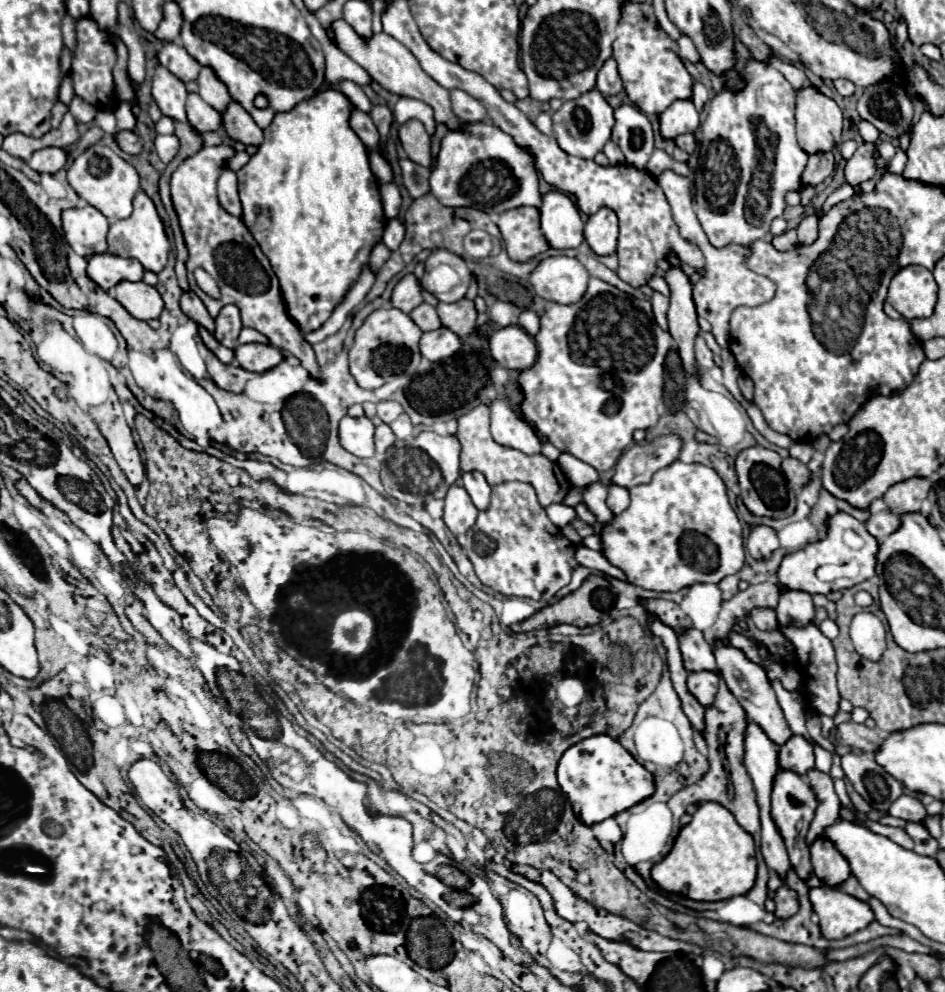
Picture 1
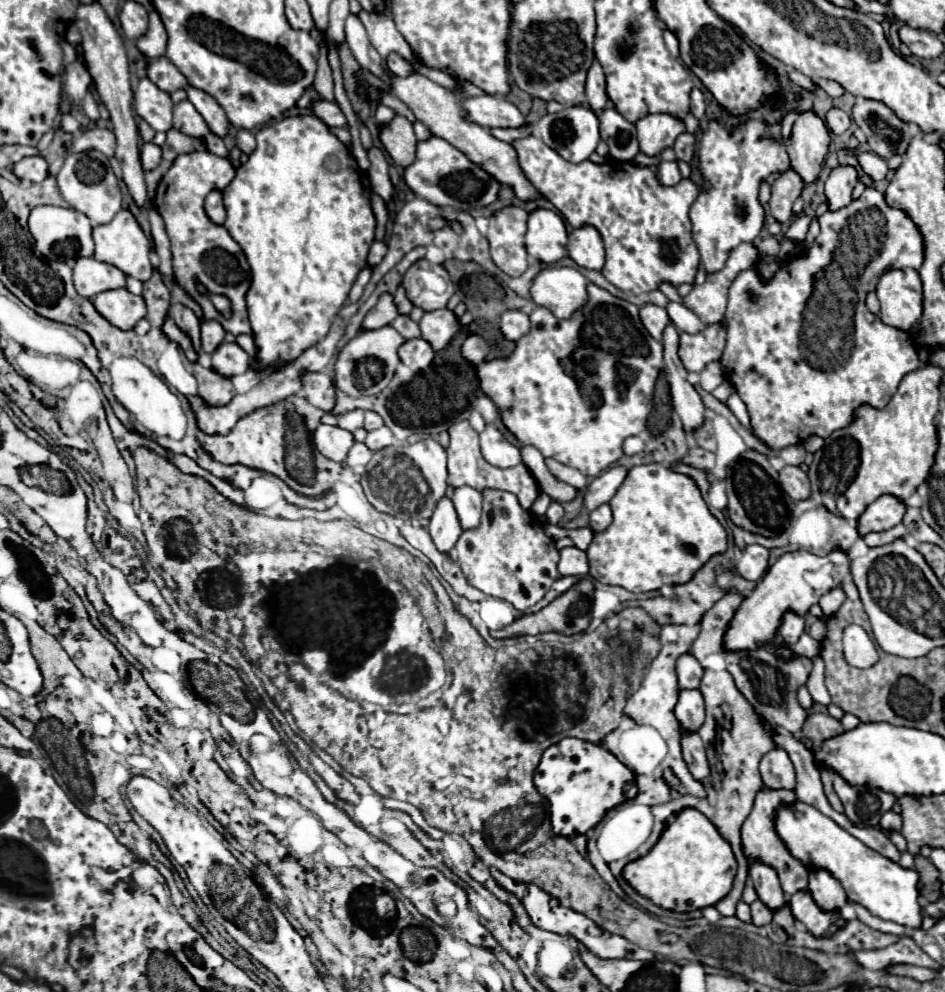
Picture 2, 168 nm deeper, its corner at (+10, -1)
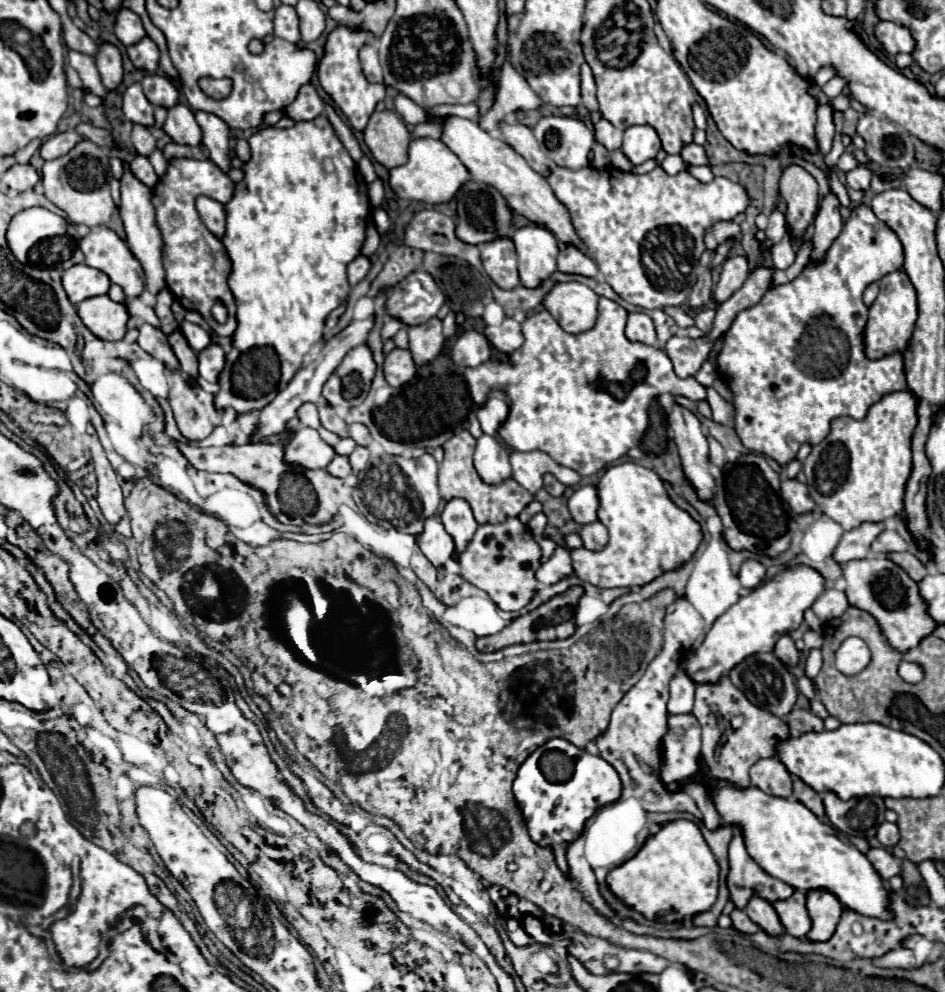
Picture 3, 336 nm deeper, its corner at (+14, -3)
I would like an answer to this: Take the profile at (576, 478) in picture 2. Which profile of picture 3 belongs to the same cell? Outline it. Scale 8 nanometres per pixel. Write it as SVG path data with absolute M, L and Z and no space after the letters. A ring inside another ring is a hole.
M514 451L510 455L510 463L512 463L512 477L532 495L540 489L544 473L556 475L558 481L562 481L564 485L576 485L580 481L580 475L576 471L558 465L548 453L542 451L528 451L528 453Z

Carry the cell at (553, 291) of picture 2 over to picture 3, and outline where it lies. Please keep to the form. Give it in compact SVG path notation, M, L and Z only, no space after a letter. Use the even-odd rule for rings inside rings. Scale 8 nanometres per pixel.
M576 281L558 283L544 299L544 307L564 331L582 333L594 327L598 317L598 295Z

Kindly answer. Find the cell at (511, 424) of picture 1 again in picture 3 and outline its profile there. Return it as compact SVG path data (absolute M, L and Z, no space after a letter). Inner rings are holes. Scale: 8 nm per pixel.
M482 435L478 439L474 453L474 467L480 479L488 485L498 485L512 477L508 451L500 445L496 437L490 435Z

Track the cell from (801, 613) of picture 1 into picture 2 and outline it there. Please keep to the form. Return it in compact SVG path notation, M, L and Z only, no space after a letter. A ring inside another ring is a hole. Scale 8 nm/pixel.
M786 611L786 615L782 615L782 623L778 627L778 635L788 645L794 645L800 639L802 633L804 633L804 617L794 613L794 611Z

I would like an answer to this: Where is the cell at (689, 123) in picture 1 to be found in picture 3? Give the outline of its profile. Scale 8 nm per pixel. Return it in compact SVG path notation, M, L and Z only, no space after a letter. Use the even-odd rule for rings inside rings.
M634 125L624 131L622 153L632 165L642 165L648 159L654 159L660 151L660 139L656 131L648 125Z

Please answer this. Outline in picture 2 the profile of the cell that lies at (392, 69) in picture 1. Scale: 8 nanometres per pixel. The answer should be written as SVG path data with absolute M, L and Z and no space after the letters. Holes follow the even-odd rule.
M384 63L384 71L390 77L390 83L388 83L390 93L394 93L398 99L402 99L412 109L416 119L420 123L424 123L432 131L432 135L446 139L450 145L460 149L470 161L474 161L480 167L484 167L502 185L512 185L518 199L528 201L528 199L536 199L538 197L538 191L534 191L534 187L528 183L528 179L524 177L522 169L518 167L518 159L516 159L514 147L510 143L504 143L504 141L496 139L488 129L478 127L476 123L468 123L464 119L464 111L460 107L460 97L456 97L454 93L450 93L448 89L436 85L434 81L430 81L428 77L424 77L420 73L410 73L408 77L402 79L402 77L394 75L386 67L386 63Z

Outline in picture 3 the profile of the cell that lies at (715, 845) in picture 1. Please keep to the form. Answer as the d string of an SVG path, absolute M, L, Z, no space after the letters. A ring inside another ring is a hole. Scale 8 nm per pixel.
M678 819L648 837L632 859L608 873L606 883L616 899L646 919L672 923L698 915L714 905L718 895L718 871L718 863L700 829L688 819Z

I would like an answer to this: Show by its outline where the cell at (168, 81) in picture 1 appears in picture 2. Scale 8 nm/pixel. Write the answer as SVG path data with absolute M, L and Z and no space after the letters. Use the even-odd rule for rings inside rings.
M148 77L140 79L134 93L134 109L152 129L168 131L172 127L172 107L174 103L166 91L154 85Z

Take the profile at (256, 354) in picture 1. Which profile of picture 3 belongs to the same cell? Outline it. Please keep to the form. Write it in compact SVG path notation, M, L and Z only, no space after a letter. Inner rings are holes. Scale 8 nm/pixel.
M208 345L206 349L202 349L202 353L198 353L198 377L206 379L208 383L216 383L218 375L224 367L224 351L220 345Z

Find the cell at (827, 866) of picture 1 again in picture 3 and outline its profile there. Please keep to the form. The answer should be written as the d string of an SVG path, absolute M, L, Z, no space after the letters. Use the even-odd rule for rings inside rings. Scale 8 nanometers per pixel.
M808 891L808 913L812 919L812 929L806 933L808 941L828 941L840 921L842 903L828 891Z

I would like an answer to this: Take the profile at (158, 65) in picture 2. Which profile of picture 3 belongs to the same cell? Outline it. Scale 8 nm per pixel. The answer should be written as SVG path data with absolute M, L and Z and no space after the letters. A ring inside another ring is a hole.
M158 73L144 75L142 89L144 89L146 99L154 107L170 109L170 107L174 107L178 103L178 89L166 75L158 75Z

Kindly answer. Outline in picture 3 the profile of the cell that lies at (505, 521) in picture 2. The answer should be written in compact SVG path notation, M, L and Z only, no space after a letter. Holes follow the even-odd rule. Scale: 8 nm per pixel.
M516 517L506 519L502 525L480 525L468 543L466 551L458 557L460 575L486 591L490 599L504 611L518 611L536 593L536 569L540 567L540 547L534 543L532 533Z

